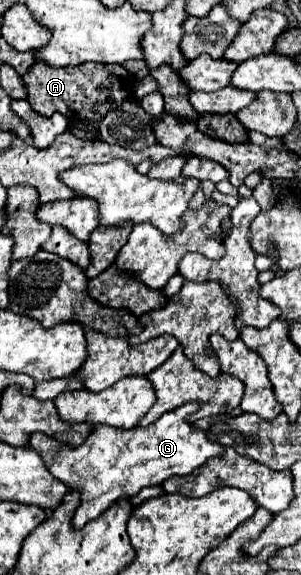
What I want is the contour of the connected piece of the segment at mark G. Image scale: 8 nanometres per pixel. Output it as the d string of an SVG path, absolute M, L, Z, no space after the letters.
M186 403L164 413L146 427L136 425L134 429L120 429L96 425L88 439L78 447L60 443L44 433L34 433L30 435L30 447L40 453L44 465L56 479L64 481L70 489L80 489L82 501L72 523L74 527L84 527L84 523L100 517L116 499L134 497L142 487L160 485L172 475L190 475L210 457L224 453L224 447L218 441L212 441L208 431L196 429L186 421L186 417L200 407L200 403Z

